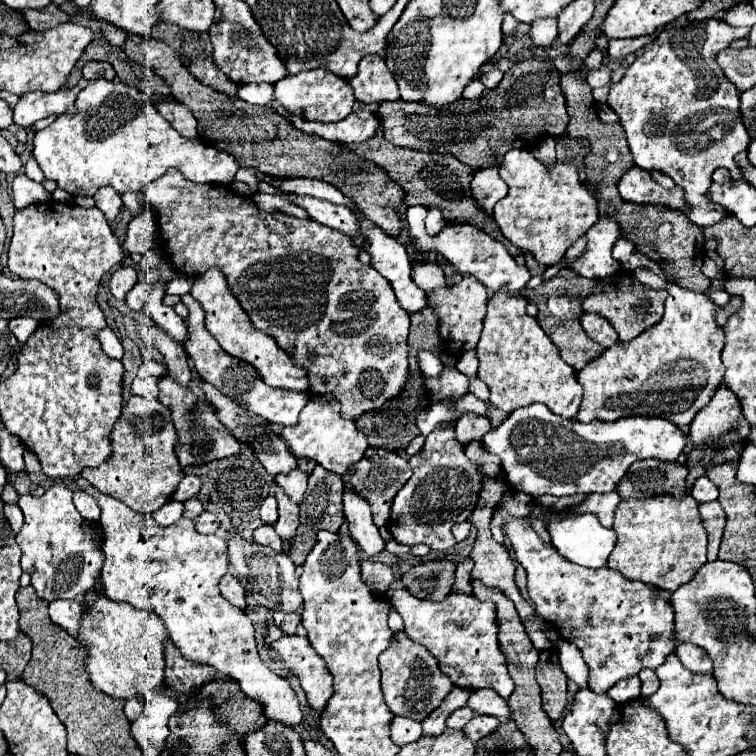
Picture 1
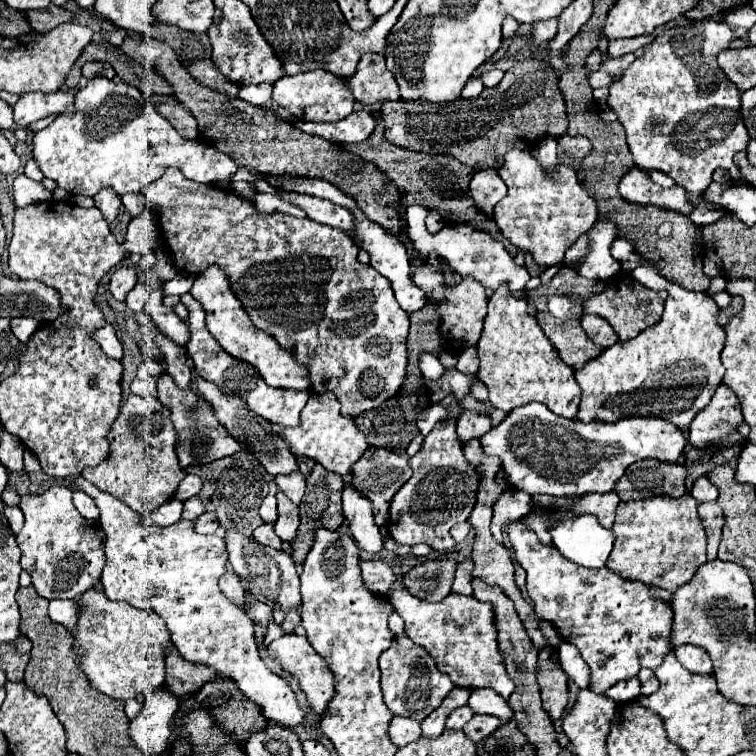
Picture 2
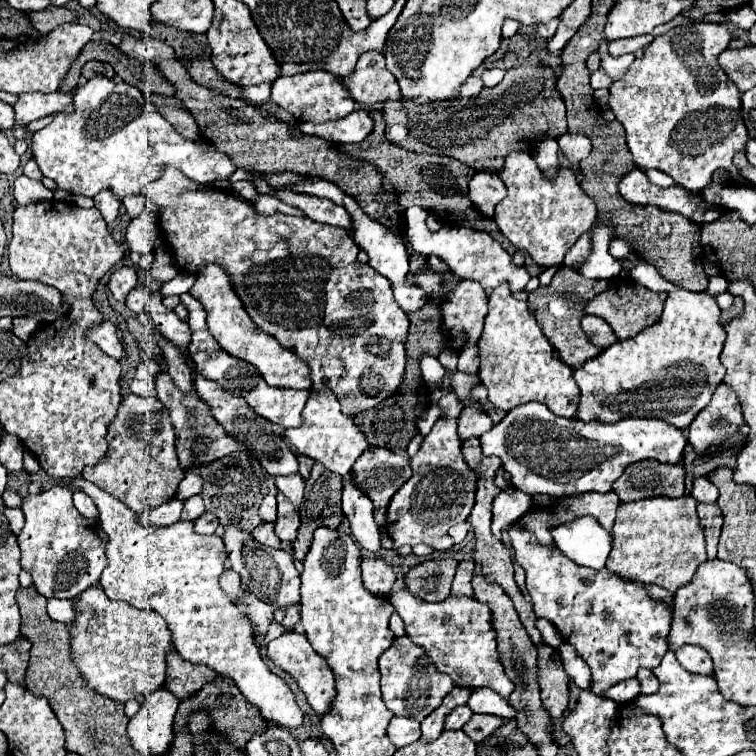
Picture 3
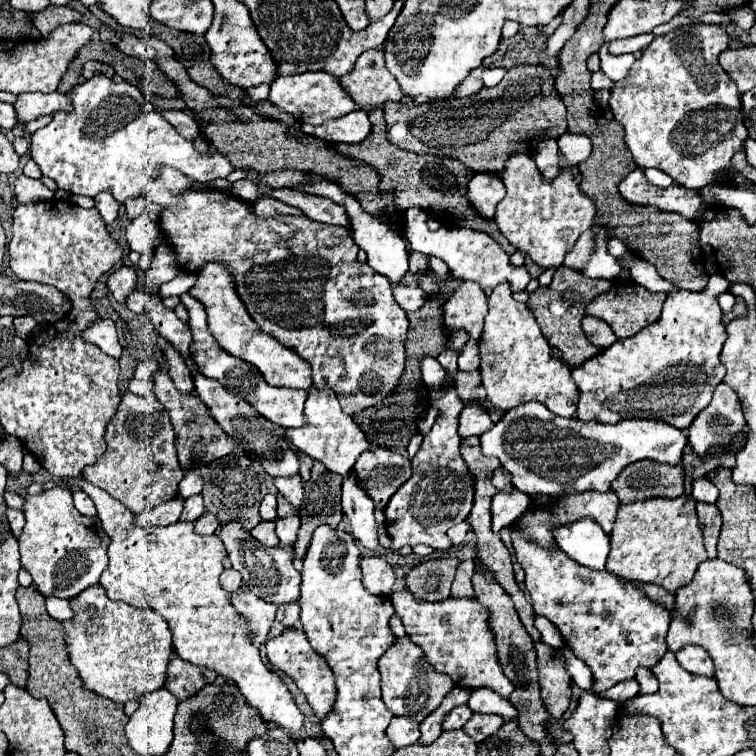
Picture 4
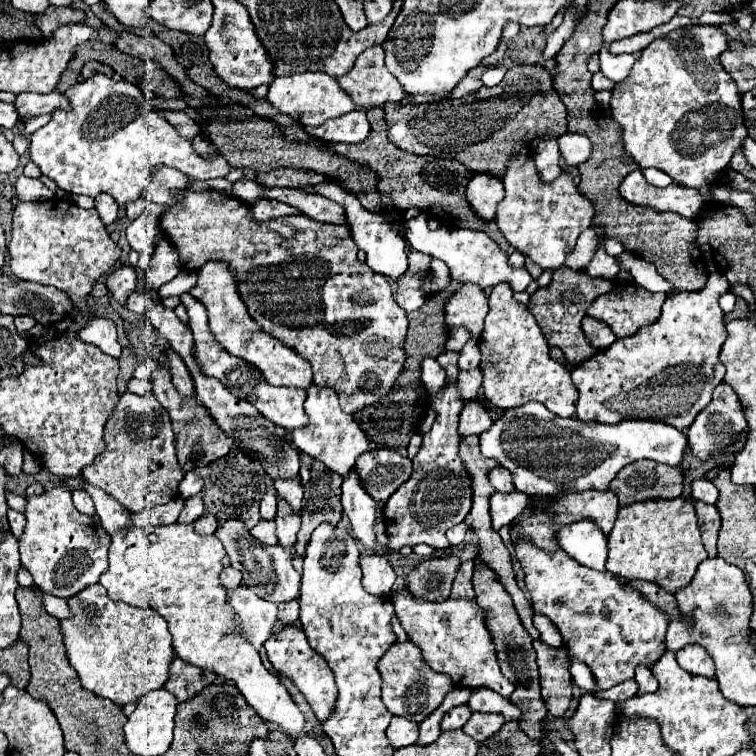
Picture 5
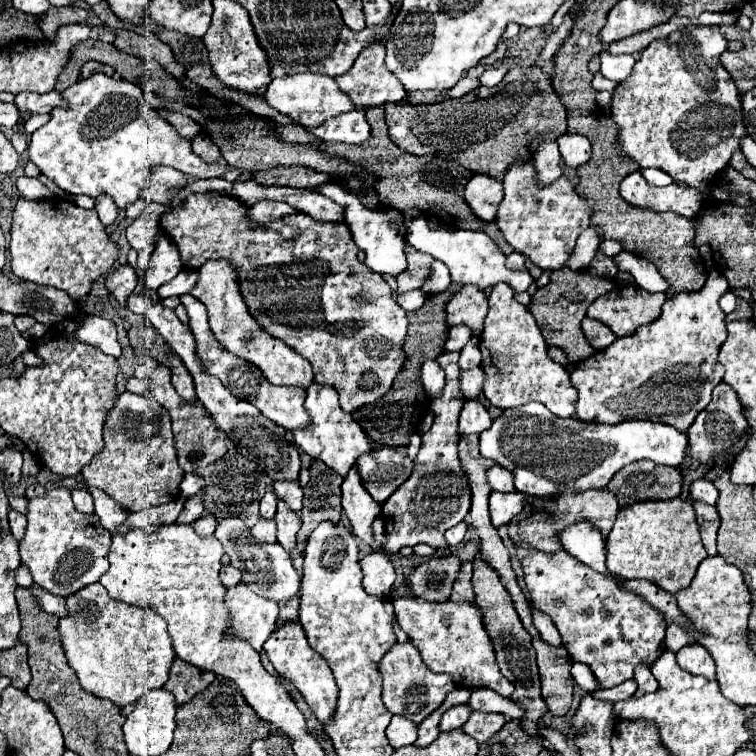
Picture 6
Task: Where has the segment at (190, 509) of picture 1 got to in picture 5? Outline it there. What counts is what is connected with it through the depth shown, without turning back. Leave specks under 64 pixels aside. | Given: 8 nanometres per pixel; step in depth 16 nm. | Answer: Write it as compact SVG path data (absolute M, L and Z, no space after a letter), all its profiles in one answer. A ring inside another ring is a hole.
M196 494L196 496L192 496L192 498L188 498L188 500L184 502L184 510L182 510L178 522L194 522L194 520L198 520L202 514L204 514L202 496Z

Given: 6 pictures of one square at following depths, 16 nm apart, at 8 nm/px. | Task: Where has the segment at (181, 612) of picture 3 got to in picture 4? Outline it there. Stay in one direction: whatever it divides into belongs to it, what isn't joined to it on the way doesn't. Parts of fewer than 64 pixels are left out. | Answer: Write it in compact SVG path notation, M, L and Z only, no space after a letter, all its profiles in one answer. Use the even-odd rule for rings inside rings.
M82 477L71 479L73 485L68 485L67 481L67 486L84 490L94 500L102 528L110 536L108 566L100 578L110 600L124 600L130 606L158 612L168 622L174 650L182 660L212 668L216 674L236 682L244 698L260 712L260 716L264 716L266 722L296 736L304 724L304 714L296 706L294 696L282 678L266 668L258 648L250 640L250 630L244 618L220 588L218 578L224 570L226 558L222 540L216 534L196 534L192 522L138 526L136 514L108 492Z

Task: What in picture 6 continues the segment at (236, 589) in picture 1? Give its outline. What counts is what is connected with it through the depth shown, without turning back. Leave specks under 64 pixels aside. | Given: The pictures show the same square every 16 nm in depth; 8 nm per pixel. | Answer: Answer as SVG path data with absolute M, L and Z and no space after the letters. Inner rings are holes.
M224 566L222 572L220 572L220 580L222 580L224 588L232 588L232 586L236 586L242 580L242 576L240 576L240 572L234 566Z

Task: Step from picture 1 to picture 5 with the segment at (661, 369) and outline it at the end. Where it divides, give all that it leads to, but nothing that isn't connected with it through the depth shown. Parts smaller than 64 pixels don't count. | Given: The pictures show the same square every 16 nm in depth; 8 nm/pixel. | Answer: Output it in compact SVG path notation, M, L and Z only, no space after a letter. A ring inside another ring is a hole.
M625 252L616 260L618 260L621 270L628 271L634 282L646 290L654 293L670 293L672 291L672 285L660 276L656 267L650 262L642 260L640 256ZM712 272L712 274L708 276L708 284L706 284L704 290L700 290L700 292L674 292L670 298L666 298L666 302L664 302L664 306L662 306L662 316L660 316L654 324L640 328L634 336L618 338L610 348L604 348L604 350L600 350L596 356L592 356L592 358L588 358L586 362L582 362L580 366L574 366L574 368L572 368L572 380L574 380L574 384L576 384L578 392L580 392L580 400L578 400L578 404L576 404L576 418L582 420L582 422L592 422L592 420L594 420L594 422L602 422L602 424L618 424L618 422L622 422L622 420L642 418L642 420L660 420L660 422L666 422L666 424L670 424L670 426L674 426L674 428L678 428L678 430L686 430L686 428L694 422L694 418L698 416L698 412L702 412L702 410L708 406L708 402L712 400L712 390L714 390L714 388L722 382L722 378L724 378L724 366L720 364L718 354L720 354L720 348L722 348L722 344L724 344L724 340L726 340L726 326L724 326L724 322L722 322L724 312L722 312L720 306L718 306L718 298L720 298L720 294L728 292L728 288L730 288L728 280L724 280L724 276L722 276L720 272Z

